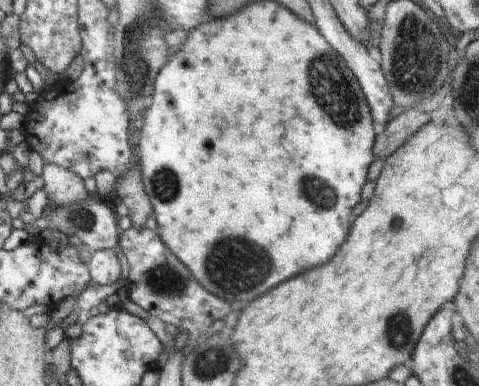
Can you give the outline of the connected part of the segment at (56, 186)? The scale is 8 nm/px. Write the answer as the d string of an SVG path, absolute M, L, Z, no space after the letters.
M45 164L41 176L50 205L66 206L90 199L90 194L84 188L84 182L75 173L58 164Z

